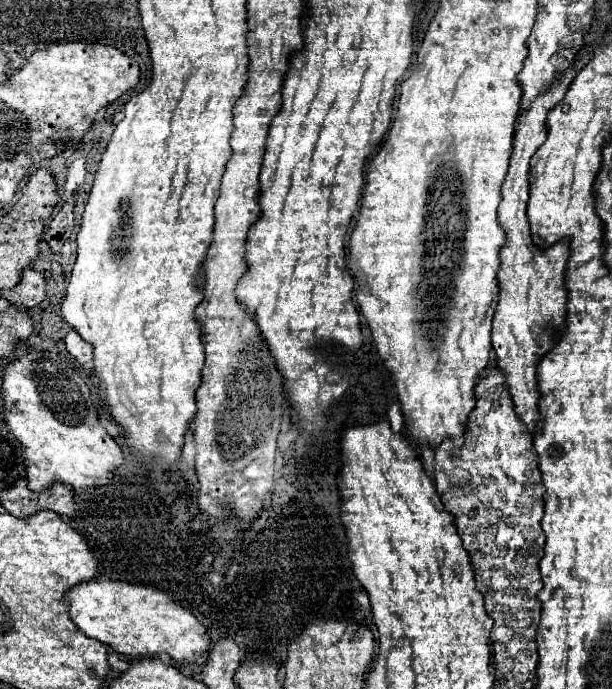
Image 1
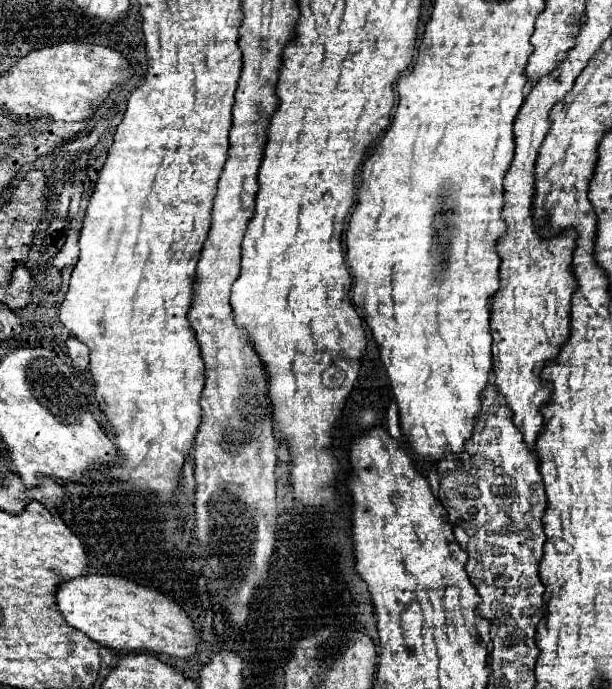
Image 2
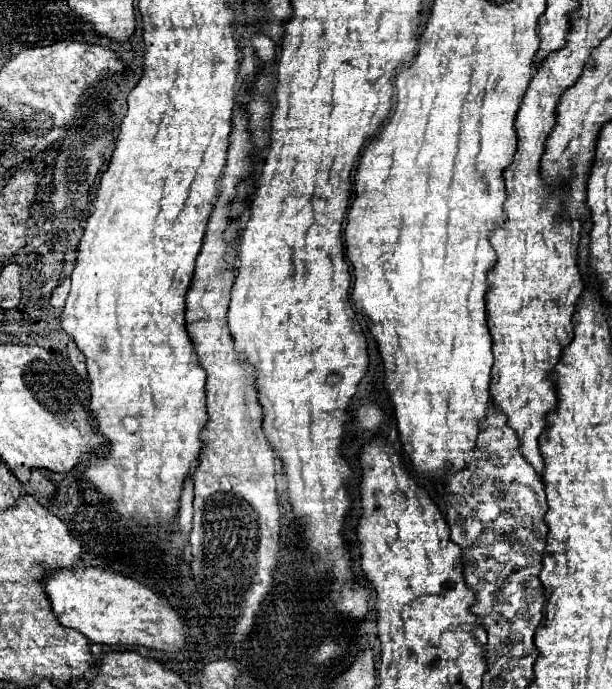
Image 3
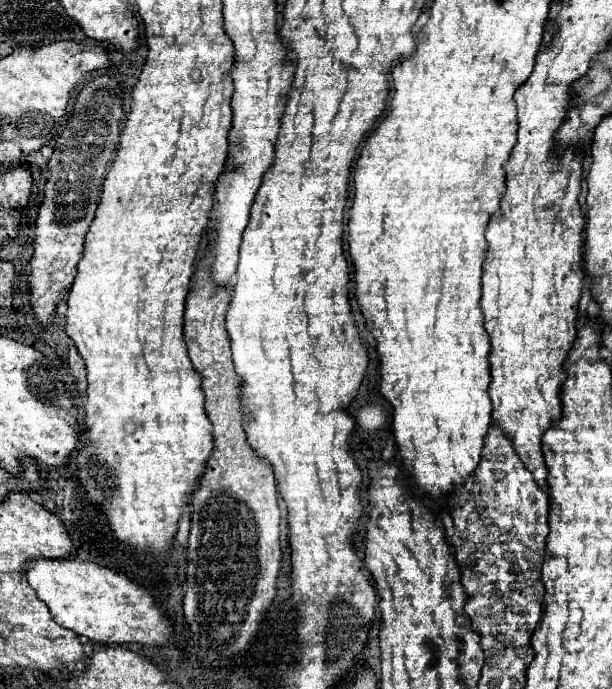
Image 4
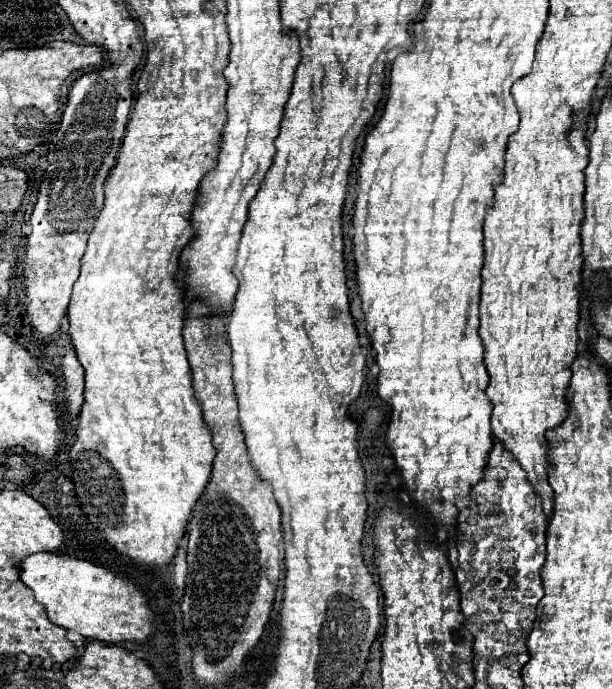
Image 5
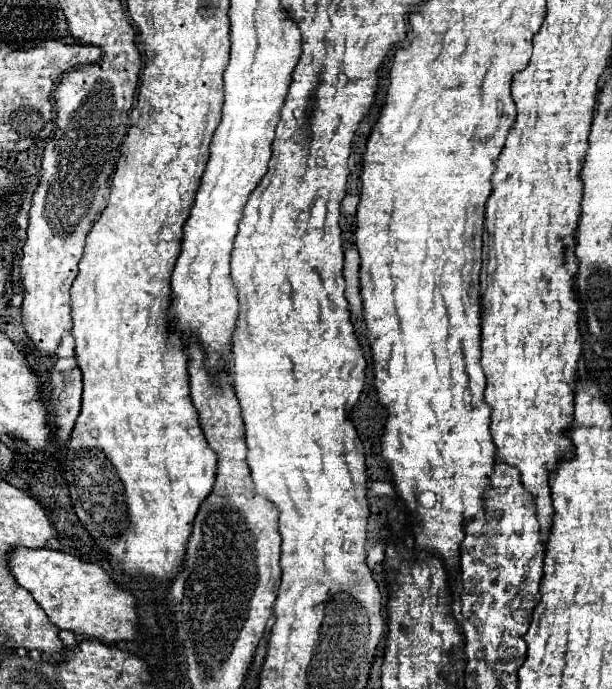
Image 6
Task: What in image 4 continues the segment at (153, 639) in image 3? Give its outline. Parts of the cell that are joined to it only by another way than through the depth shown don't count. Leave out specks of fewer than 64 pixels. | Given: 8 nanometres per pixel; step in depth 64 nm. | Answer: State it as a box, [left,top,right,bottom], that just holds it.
[26,558,172,646]

